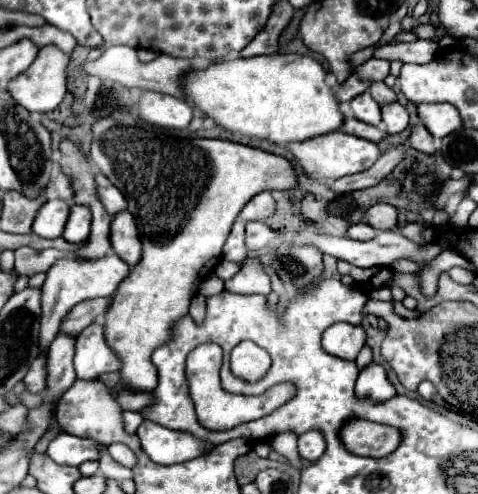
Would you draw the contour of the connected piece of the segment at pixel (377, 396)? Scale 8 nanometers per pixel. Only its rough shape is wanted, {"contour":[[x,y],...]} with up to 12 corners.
{"contour":[[378,364],[356,380],[356,396],[386,402],[396,396]]}

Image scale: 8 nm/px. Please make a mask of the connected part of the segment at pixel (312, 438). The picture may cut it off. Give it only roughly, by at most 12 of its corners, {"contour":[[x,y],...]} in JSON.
{"contour":[[320,430],[298,438],[302,458],[316,462],[326,450]]}

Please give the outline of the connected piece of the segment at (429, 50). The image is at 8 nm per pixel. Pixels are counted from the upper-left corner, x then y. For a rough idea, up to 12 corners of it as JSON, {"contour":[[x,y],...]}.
{"contour":[[432,40],[386,44],[374,58],[426,64],[438,52]]}

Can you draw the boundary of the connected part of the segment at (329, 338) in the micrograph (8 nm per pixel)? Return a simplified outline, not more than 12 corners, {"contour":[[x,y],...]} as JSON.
{"contour":[[332,324],[322,348],[342,360],[356,360],[366,344],[362,326]]}

